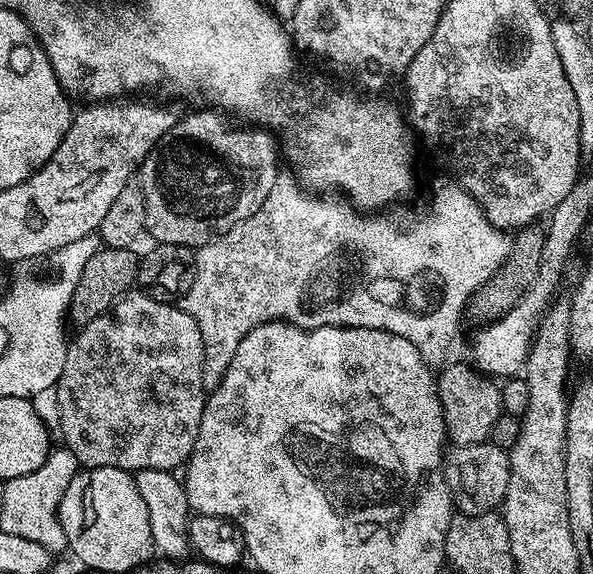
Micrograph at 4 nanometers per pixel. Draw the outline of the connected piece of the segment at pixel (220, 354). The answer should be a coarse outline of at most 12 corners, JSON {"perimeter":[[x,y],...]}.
{"perimeter":[[278,176],[194,253],[208,390],[271,320],[442,369],[511,253],[458,183],[364,214]]}

